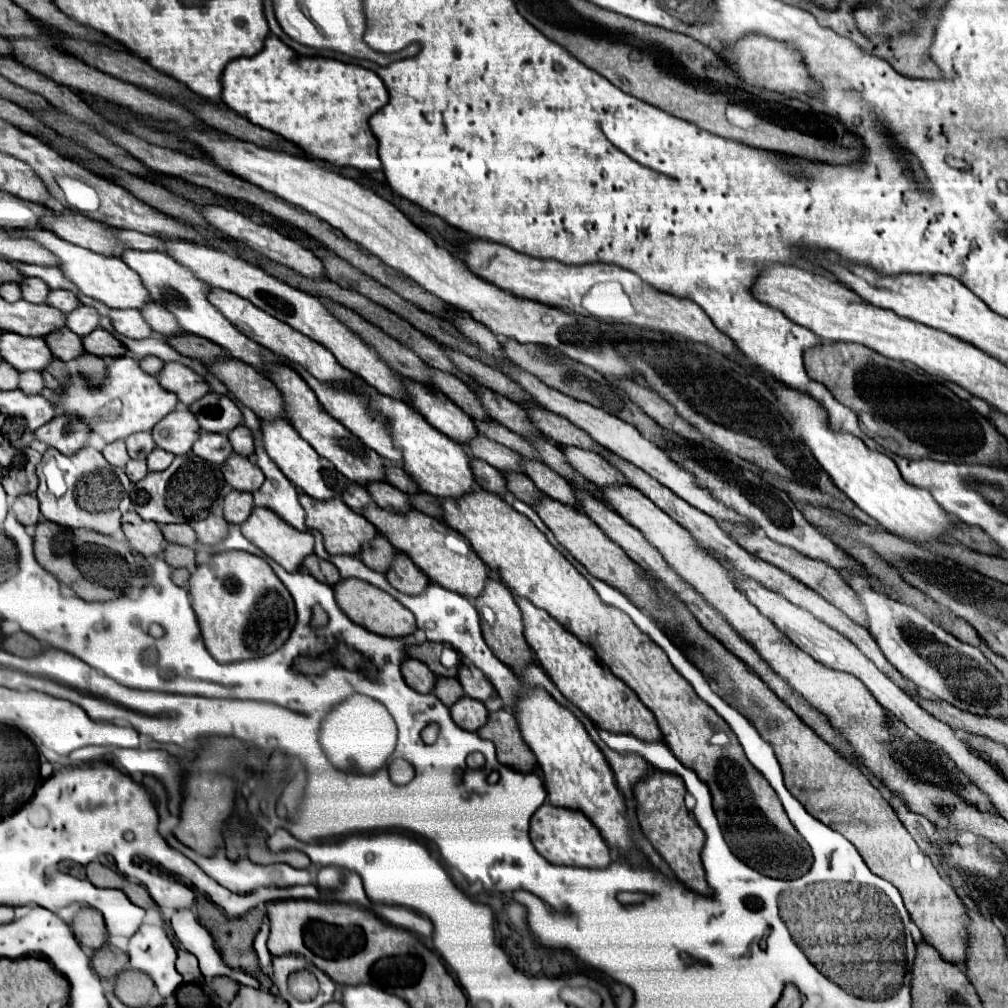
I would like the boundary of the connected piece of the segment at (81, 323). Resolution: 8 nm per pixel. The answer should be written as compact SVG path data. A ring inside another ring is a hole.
M80 304L74 312L68 314L66 326L72 332L76 332L78 336L86 336L86 334L90 334L92 330L96 330L100 326L100 316L98 316L98 312L94 308Z

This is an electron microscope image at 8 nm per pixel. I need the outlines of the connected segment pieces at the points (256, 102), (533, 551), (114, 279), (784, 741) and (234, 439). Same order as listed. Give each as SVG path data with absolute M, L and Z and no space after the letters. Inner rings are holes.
M268 36L262 52L250 58L232 60L222 72L222 96L220 100L236 114L248 118L252 124L266 128L284 140L296 144L304 156L324 160L336 168L356 170L380 170L378 142L370 132L368 118L388 104L388 90L384 82L372 72L356 64L344 64L332 58L308 58L298 56L280 38Z
M476 488L474 492L466 494L458 500L454 500L454 498L442 500L442 510L444 510L444 522L448 522L450 528L460 532L472 544L474 552L484 560L484 564L488 564L490 570L496 570L500 580L510 590L514 590L516 596L526 598L534 606L546 610L556 622L560 622L576 638L588 640L588 636L592 636L592 634L596 636L596 642L592 644L592 648L596 650L598 658L610 668L610 672L616 678L620 678L624 684L628 684L636 692L636 696L642 700L642 704L646 708L652 710L652 714L656 716L656 722L662 730L666 746L686 768L694 770L698 774L698 778L710 788L712 806L714 806L716 818L720 822L720 828L724 832L724 838L726 838L726 844L730 846L730 850L744 864L748 864L750 868L754 868L766 876L772 876L772 872L770 872L770 866L762 866L764 862L790 862L790 882L792 882L790 836L796 840L802 840L802 836L796 832L796 828L792 826L790 820L788 822L782 820L784 808L782 808L776 792L766 782L766 778L748 762L742 746L738 744L738 740L732 734L732 730L728 728L728 724L702 698L698 698L698 694L688 684L688 680L684 676L680 676L676 672L676 668L670 664L666 652L662 652L662 648L658 648L650 640L650 636L646 636L642 630L638 630L636 624L624 612L618 612L618 608L610 608L608 604L602 604L602 600L598 600L598 594L594 592L594 588L590 588L590 584L586 584L586 580L576 572L576 568L546 540L546 536L534 524L530 524L530 520L526 520L526 516L522 516L510 504L506 504L500 496L486 492L482 488ZM714 728L720 728L730 736L730 746L722 748L722 746L708 744L710 736L714 734Z
M42 228L22 230L20 234L38 240L44 248L48 248L50 252L54 252L62 260L62 272L64 272L64 276L68 280L72 280L80 288L80 292L84 292L90 298L96 298L96 300L104 302L108 308L120 308L120 310L124 310L124 308L136 308L136 310L140 310L140 308L144 308L150 302L150 294L146 292L140 276L134 270L130 270L122 262L122 258L96 254L96 252L86 250L82 246L70 244L70 242L58 238L56 234L52 234L48 230L42 230Z
M652 578L650 584L654 586L656 594L676 612L676 616L682 620L684 634L696 644L692 650L696 666L746 712L756 730L766 738L766 742L772 744L782 766L784 784L792 796L822 824L830 826L836 832L842 832L842 836L846 836L858 848L866 866L876 876L882 876L900 890L904 906L910 912L914 924L920 928L922 938L928 940L928 944L934 946L946 962L964 966L970 940L970 918L966 914L966 908L950 882L938 874L932 860L918 848L884 796L870 786L870 780L862 776L854 764L842 760L802 720L798 720L798 716L786 704L782 704L782 700L778 700L778 696L774 696L774 692L770 692L770 688L766 688L766 684L762 684L754 672L750 674L742 660L732 656L718 640L704 632L696 618L672 592L656 584Z
M236 426L230 434L228 434L232 448L236 454L242 456L252 456L254 454L254 440L252 440L252 432L246 426Z

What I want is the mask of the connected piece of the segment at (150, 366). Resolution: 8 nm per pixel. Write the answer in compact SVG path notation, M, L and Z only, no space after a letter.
M148 356L148 358L140 360L140 368L142 368L144 372L152 374L152 376L156 376L156 374L162 370L162 366L164 366L164 362L162 362L160 358L156 358L156 356Z

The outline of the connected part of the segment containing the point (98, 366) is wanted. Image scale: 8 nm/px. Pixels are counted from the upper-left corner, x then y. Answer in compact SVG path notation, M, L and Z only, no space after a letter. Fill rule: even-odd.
M84 354L82 358L78 358L78 372L86 374L86 376L94 376L94 378L102 378L102 374L106 372L106 360L104 358L96 358L92 354Z

